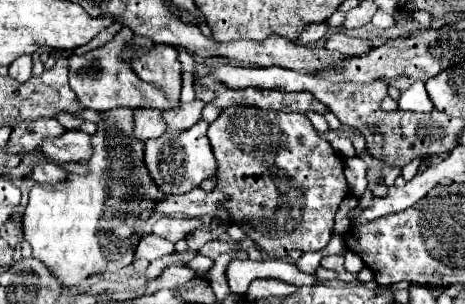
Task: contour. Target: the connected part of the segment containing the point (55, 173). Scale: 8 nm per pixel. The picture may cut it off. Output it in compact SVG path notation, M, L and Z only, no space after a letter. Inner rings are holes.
M38 158L38 162L32 166L30 174L24 176L24 178L36 180L36 182L58 182L58 180L66 178L66 172L58 164L52 164L52 162L46 162L46 160Z

